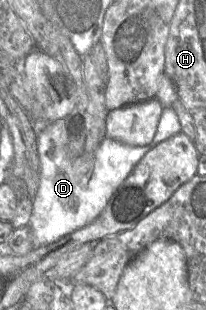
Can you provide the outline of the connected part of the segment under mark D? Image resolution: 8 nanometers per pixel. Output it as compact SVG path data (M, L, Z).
M164 107L155 136L148 145L131 146L105 137L94 153L70 158L63 146L63 119L36 122L34 125L39 155L39 186L28 224L34 247L53 243L94 221L142 157L159 143L182 132L177 113L172 107Z

